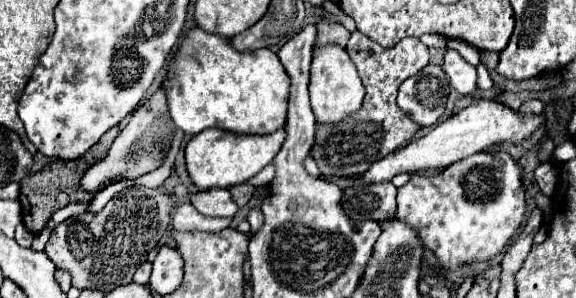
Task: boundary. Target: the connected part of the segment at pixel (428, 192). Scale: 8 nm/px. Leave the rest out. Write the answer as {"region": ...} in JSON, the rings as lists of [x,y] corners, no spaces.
{"region":[[[477,152],[465,160],[447,166],[441,174],[421,176],[415,174],[411,180],[399,188],[397,194],[397,218],[417,230],[419,240],[427,250],[435,254],[439,264],[449,272],[461,272],[463,266],[473,262],[489,262],[509,244],[513,234],[517,234],[523,214],[525,214],[525,170],[511,158],[509,152]]]}

